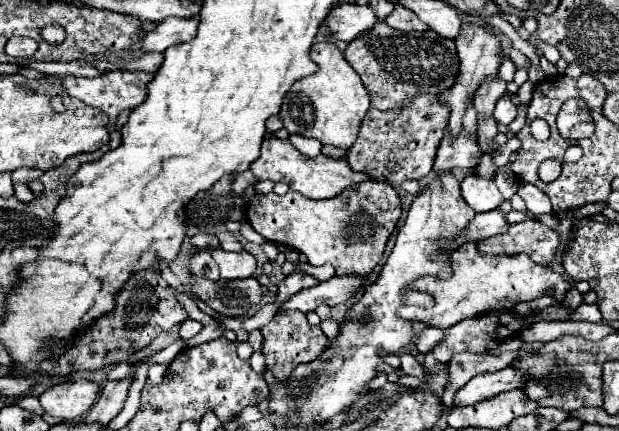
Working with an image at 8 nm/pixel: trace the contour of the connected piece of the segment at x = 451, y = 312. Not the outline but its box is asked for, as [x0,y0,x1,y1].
[399,245,571,329]

